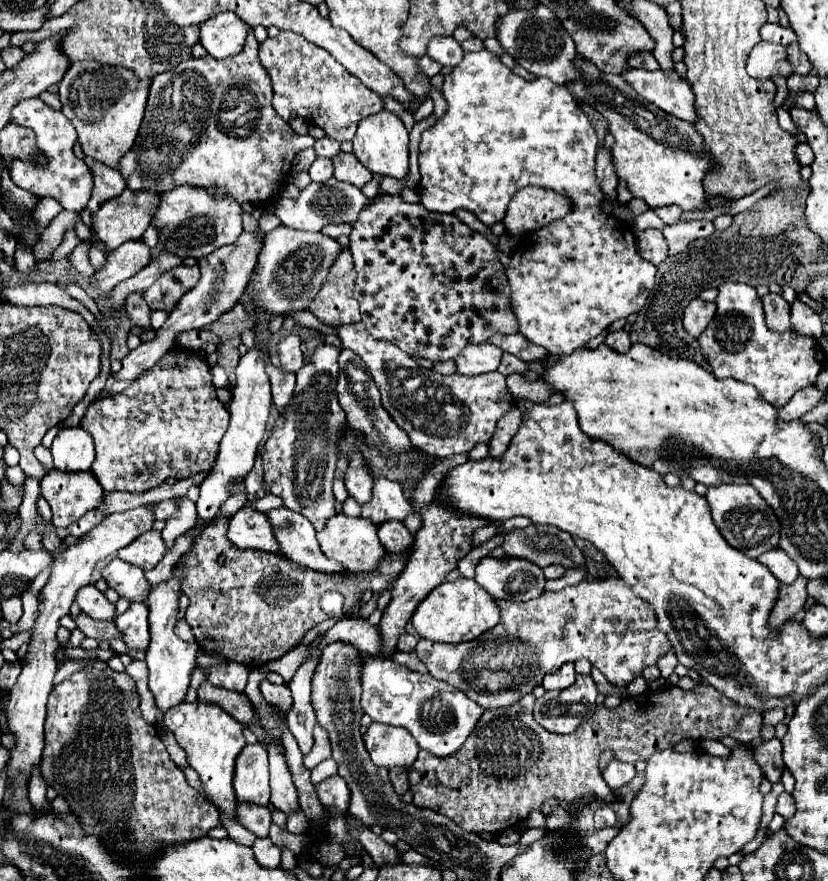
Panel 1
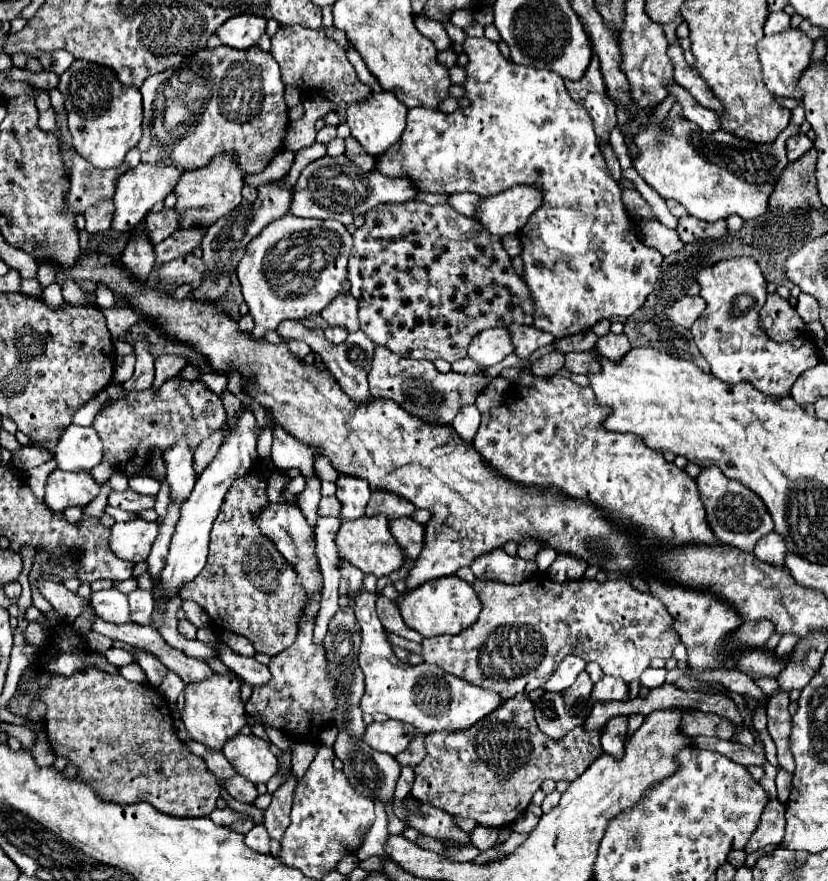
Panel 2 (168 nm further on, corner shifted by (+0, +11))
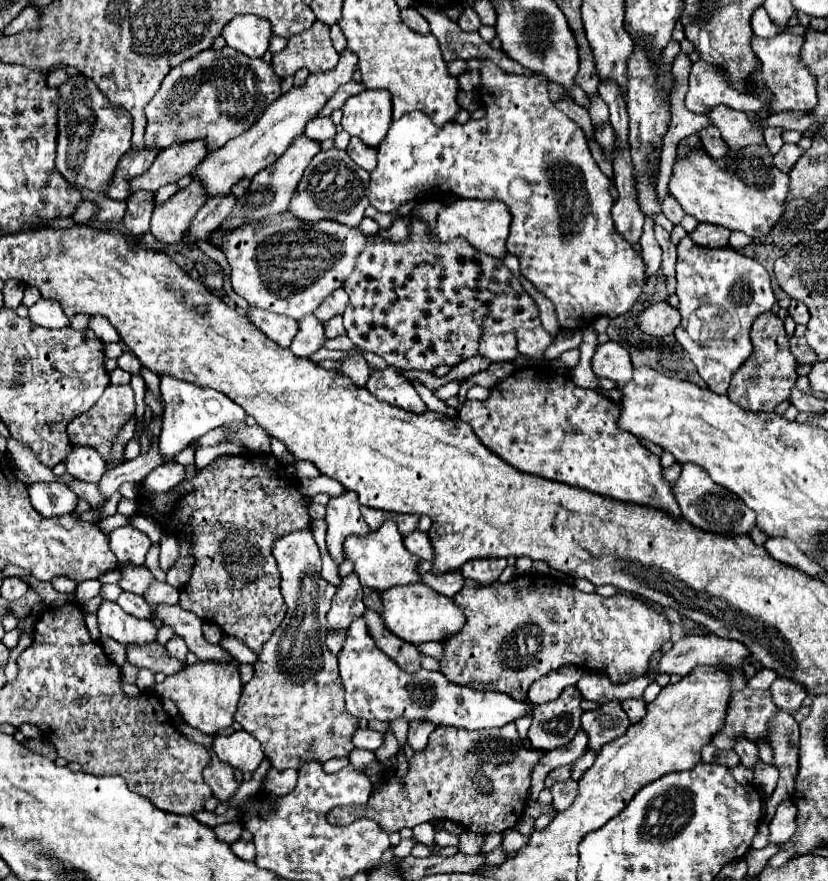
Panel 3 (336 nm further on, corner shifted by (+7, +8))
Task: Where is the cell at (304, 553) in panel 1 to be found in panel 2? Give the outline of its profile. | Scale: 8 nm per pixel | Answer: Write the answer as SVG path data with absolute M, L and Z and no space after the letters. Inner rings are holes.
M341 560L337 568L341 578L345 578L349 584L349 598L355 602L353 610L355 610L357 622L361 626L361 636L363 636L361 654L359 654L359 666L365 674L365 696L361 700L363 712L369 712L369 714L383 712L389 718L409 722L419 732L429 734L429 732L443 732L443 730L455 732L455 730L471 728L477 720L493 712L503 702L503 698L497 692L483 690L457 676L449 676L447 672L443 672L441 668L433 664L421 662L417 666L409 666L407 662L401 662L393 654L385 638L385 630L375 614L377 594L363 590L361 570L357 570L351 562L345 562L345 560ZM441 688L445 688L443 692L447 692L447 698L441 700L441 704L435 704L435 696L441 692Z

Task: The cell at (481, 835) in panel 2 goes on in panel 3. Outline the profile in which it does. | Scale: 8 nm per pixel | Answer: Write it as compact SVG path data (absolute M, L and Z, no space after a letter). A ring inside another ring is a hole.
M434 823L434 829L436 829L436 835L434 835L436 845L440 845L440 847L458 845L458 837L456 837L456 835L452 835L452 833L448 833L446 829L442 829L442 825L440 825L440 823Z

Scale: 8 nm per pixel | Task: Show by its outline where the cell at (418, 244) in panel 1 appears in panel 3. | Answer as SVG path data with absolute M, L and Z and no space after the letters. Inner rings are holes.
M414 221L406 245L378 239L368 245L354 273L346 279L344 291L350 295L350 303L342 315L346 335L358 349L384 357L396 369L432 371L438 365L454 367L478 353L478 341L486 333L508 333L520 327L534 329L540 325L538 305L502 261L484 253L478 255L460 237L450 243L436 243L422 221Z

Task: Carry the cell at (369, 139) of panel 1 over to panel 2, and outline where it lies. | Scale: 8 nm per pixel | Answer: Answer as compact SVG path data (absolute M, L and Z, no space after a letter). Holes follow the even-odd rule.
M379 92L371 94L365 102L353 104L347 108L347 124L351 128L351 136L375 158L383 156L389 146L401 140L407 124L407 106L395 98L393 92Z

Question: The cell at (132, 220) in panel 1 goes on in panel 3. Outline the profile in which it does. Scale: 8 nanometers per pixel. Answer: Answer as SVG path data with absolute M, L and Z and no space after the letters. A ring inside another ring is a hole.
M186 141L182 145L170 145L160 151L160 155L146 173L130 181L130 187L132 191L138 189L156 191L166 183L178 181L184 175L192 175L206 155L208 155L206 141Z

